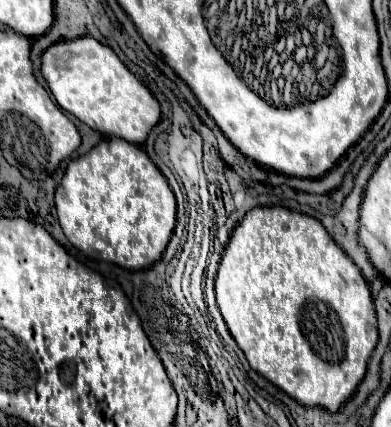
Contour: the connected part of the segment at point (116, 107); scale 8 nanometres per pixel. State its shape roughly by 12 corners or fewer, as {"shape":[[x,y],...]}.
{"shape":[[91,36],[51,44],[41,76],[63,110],[143,144],[159,102]]}

